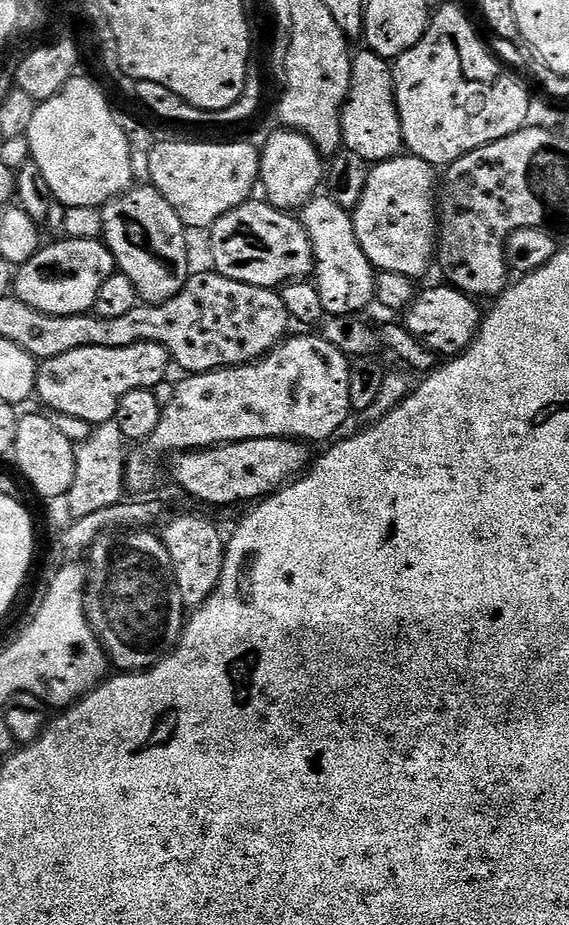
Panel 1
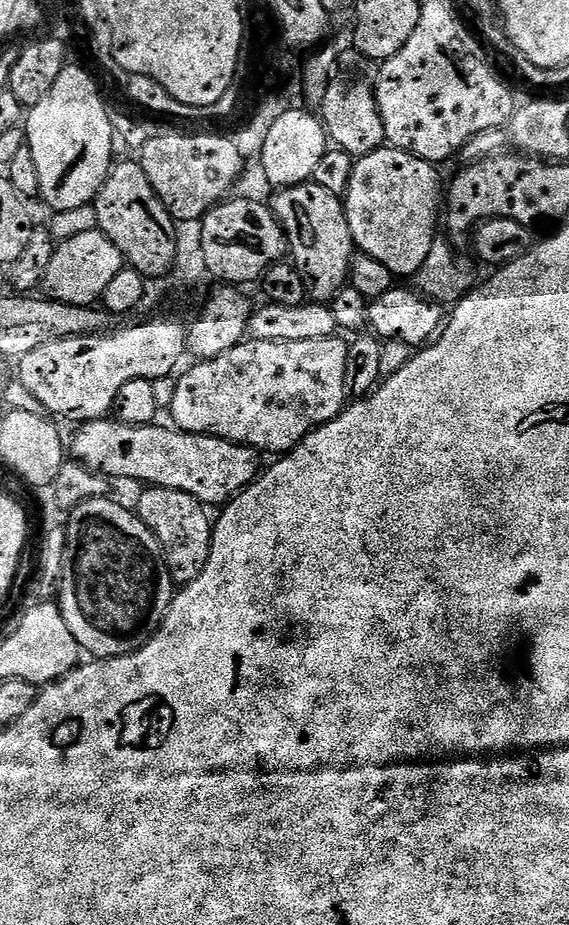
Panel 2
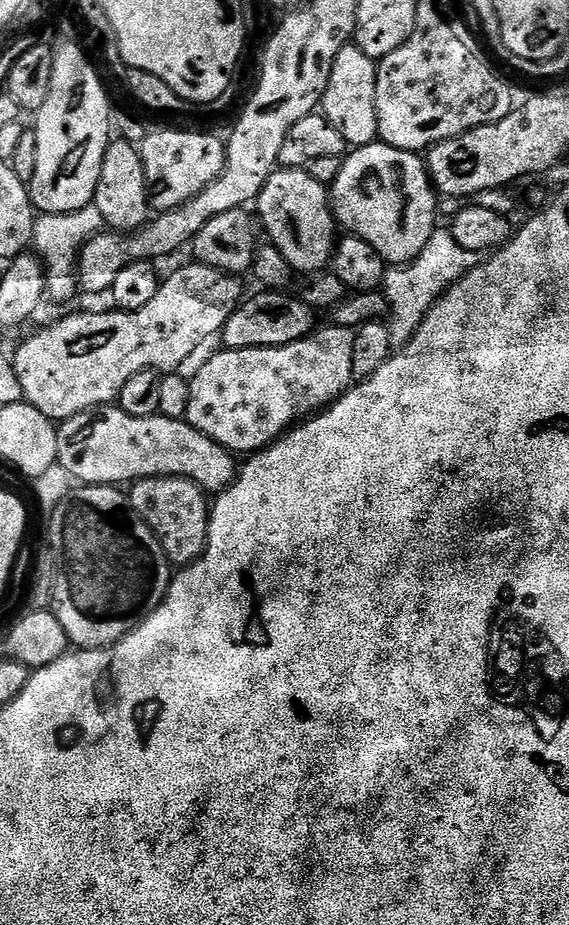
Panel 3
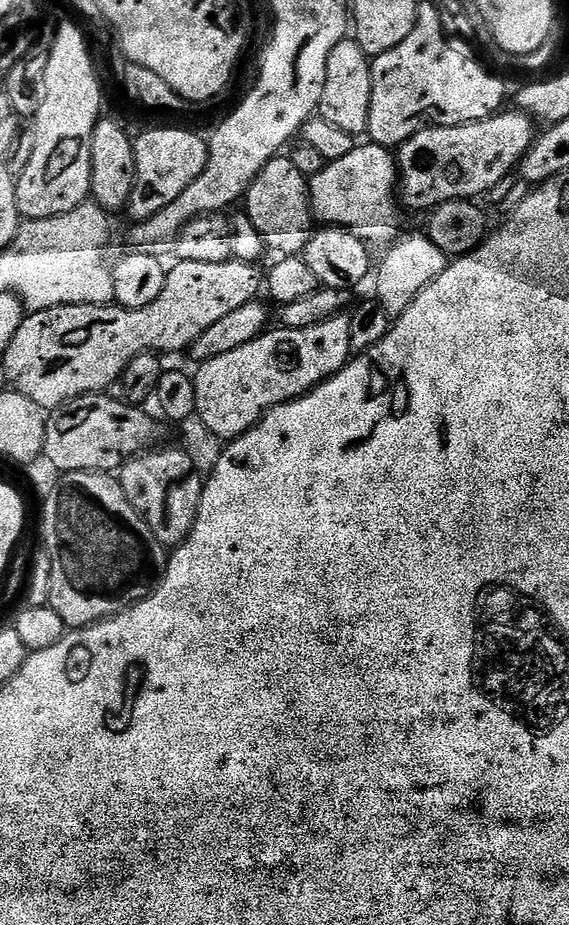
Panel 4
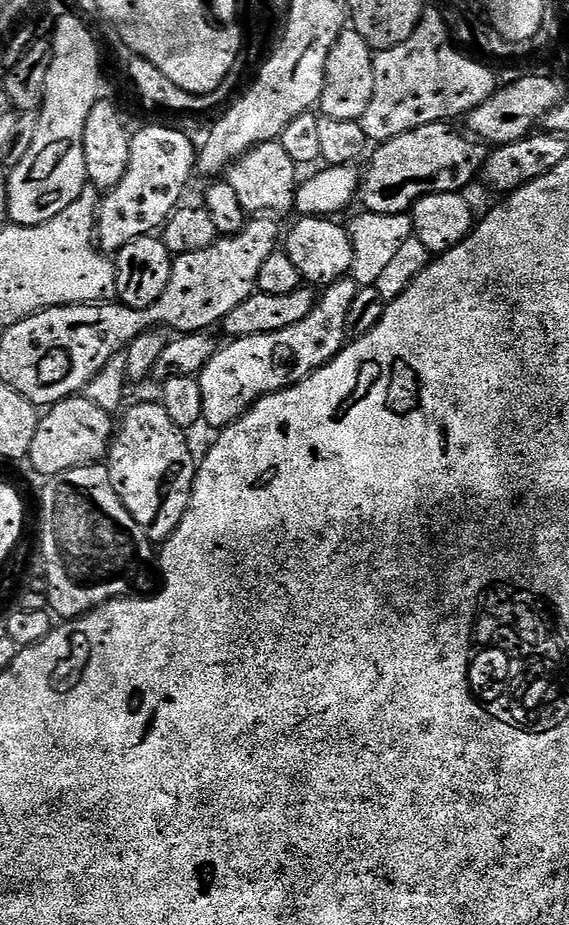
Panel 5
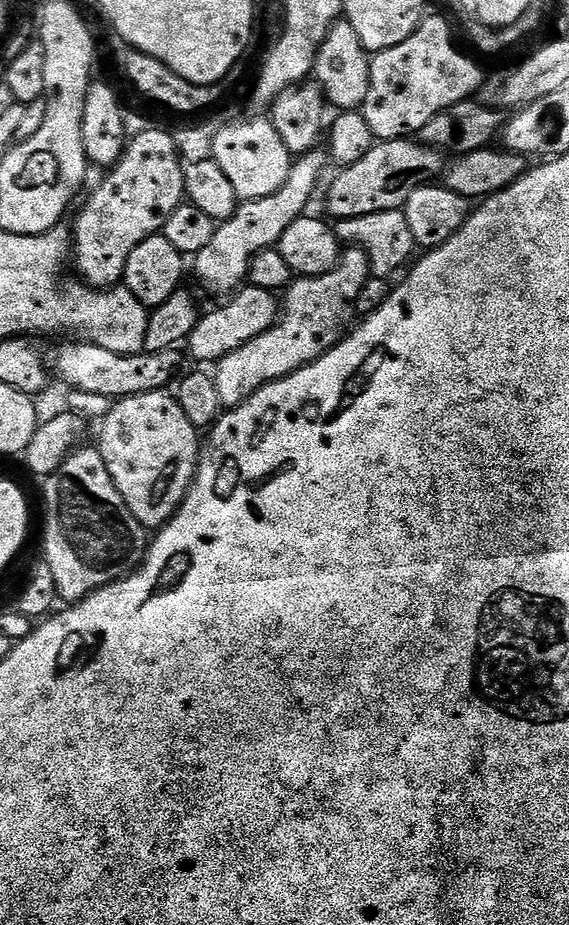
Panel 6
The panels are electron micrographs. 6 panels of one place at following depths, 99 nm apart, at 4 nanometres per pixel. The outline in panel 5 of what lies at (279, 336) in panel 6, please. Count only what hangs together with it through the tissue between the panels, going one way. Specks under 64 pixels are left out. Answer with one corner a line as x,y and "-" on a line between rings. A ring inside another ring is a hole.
351,278
338,280
334,284
327,285
319,293
316,308
302,322
298,322
298,326
286,326
286,330
278,330
270,334
241,336
228,342
225,348
224,345
217,347
214,358
210,358
210,362
198,377
202,392
203,419
207,422
209,420
216,430
223,430
235,420
239,420
263,396
291,388
293,384
302,382
307,376
329,364
344,349
345,344
349,343
350,306
354,302
357,291
358,285
355,280

